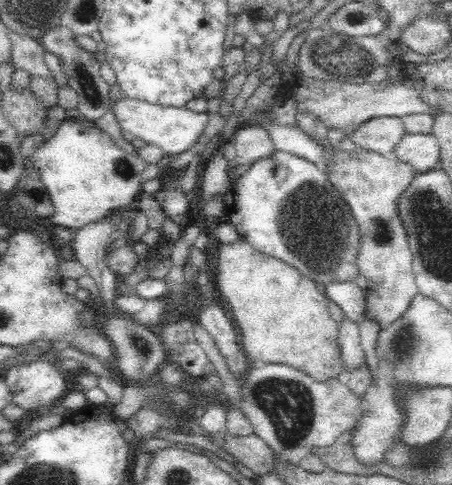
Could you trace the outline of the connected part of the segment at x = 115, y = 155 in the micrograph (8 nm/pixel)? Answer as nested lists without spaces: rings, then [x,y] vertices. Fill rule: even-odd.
[[[66,119],[50,139],[44,139],[43,143],[34,149],[26,162],[40,170],[41,181],[54,204],[55,211],[49,217],[50,221],[54,225],[70,229],[73,233],[88,223],[116,215],[118,211],[126,209],[128,205],[134,205],[142,193],[141,174],[148,167],[148,162],[136,151],[128,153],[122,150],[99,127],[86,129],[84,126],[74,124]]]

